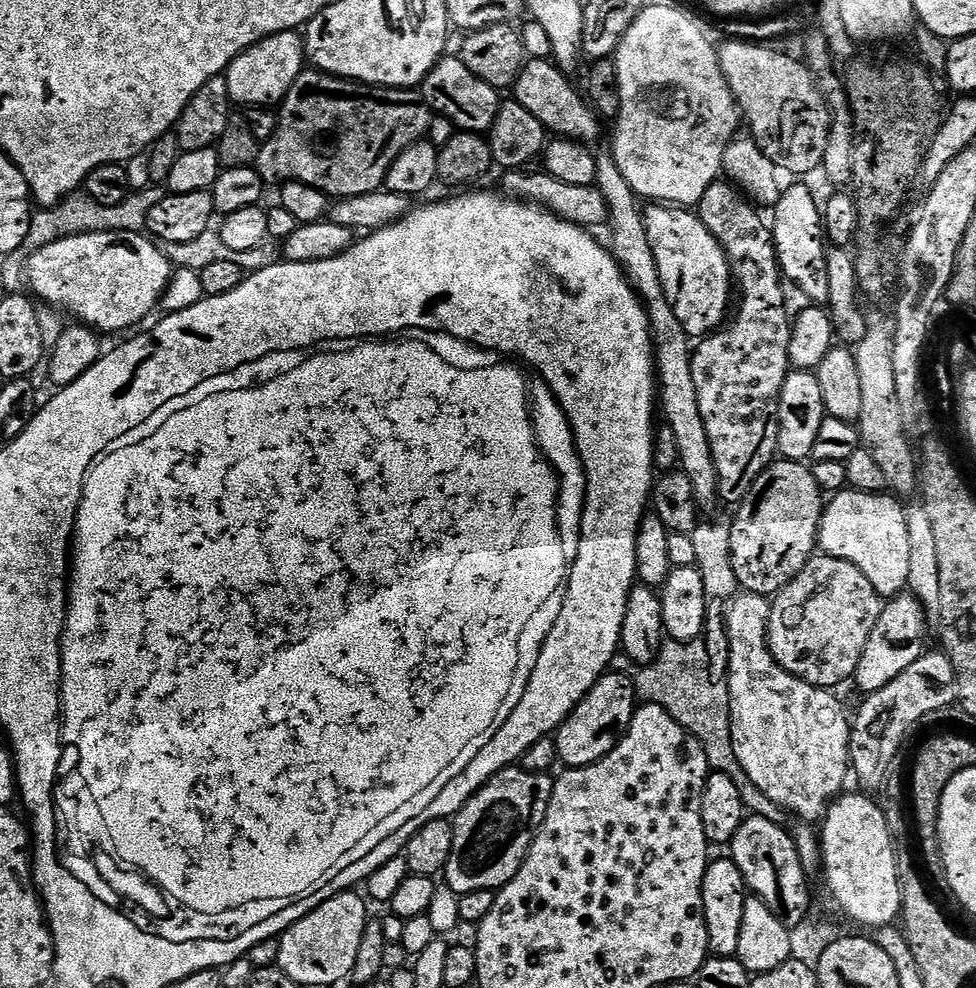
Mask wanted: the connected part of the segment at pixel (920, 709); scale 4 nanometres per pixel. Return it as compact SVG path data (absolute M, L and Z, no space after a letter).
M929 651L920 656L914 666L909 666L890 682L890 686L882 686L882 690L867 693L863 697L864 705L857 710L851 721L852 733L848 747L848 759L851 771L860 779L861 789L883 789L886 774L893 771L896 755L908 736L908 731L919 722L923 716L931 712L940 712L951 704L957 703L956 671L943 651Z

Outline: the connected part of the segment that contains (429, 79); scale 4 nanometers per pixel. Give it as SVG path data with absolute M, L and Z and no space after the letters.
M451 54L441 58L430 70L422 85L422 99L436 116L445 116L457 129L481 134L491 128L502 103L501 93L497 89L470 74L462 61Z

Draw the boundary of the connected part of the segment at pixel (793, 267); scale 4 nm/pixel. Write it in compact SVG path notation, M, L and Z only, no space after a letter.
M804 184L786 186L772 206L774 216L770 227L772 244L781 275L788 279L810 300L813 305L827 305L830 294L826 258L826 242L823 231L823 215L811 190Z

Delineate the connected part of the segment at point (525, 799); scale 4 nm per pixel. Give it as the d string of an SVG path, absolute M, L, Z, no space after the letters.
M513 766L503 768L498 774L478 787L476 793L460 808L460 817L455 817L454 850L450 850L450 862L444 867L442 876L450 890L461 898L474 891L492 891L504 888L518 874L522 862L528 856L536 832L546 818L548 803L552 797L554 780L547 772L528 772Z

